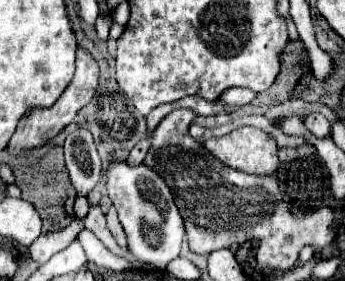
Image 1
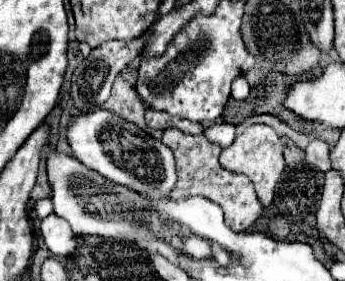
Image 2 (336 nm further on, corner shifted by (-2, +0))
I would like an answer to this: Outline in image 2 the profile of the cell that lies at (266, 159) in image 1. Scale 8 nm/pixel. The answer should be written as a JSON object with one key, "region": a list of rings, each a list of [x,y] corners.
{"region":[[[251,125],[247,127],[241,135],[235,137],[233,145],[225,147],[221,151],[221,157],[219,157],[221,165],[233,173],[243,173],[247,175],[253,185],[255,185],[255,191],[257,191],[257,197],[263,205],[269,205],[273,201],[273,191],[275,191],[275,185],[279,181],[279,175],[285,167],[285,161],[283,161],[283,143],[281,143],[281,137],[275,133],[273,127],[267,127],[267,125]]]}

